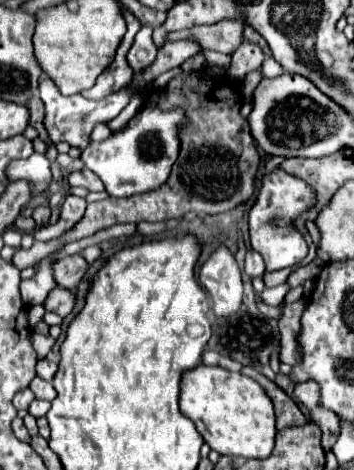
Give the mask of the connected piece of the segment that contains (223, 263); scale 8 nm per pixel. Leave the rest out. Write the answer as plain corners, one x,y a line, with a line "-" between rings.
218,245
200,269
200,283
212,297
216,317
234,313
242,303
242,279
234,253
226,245

